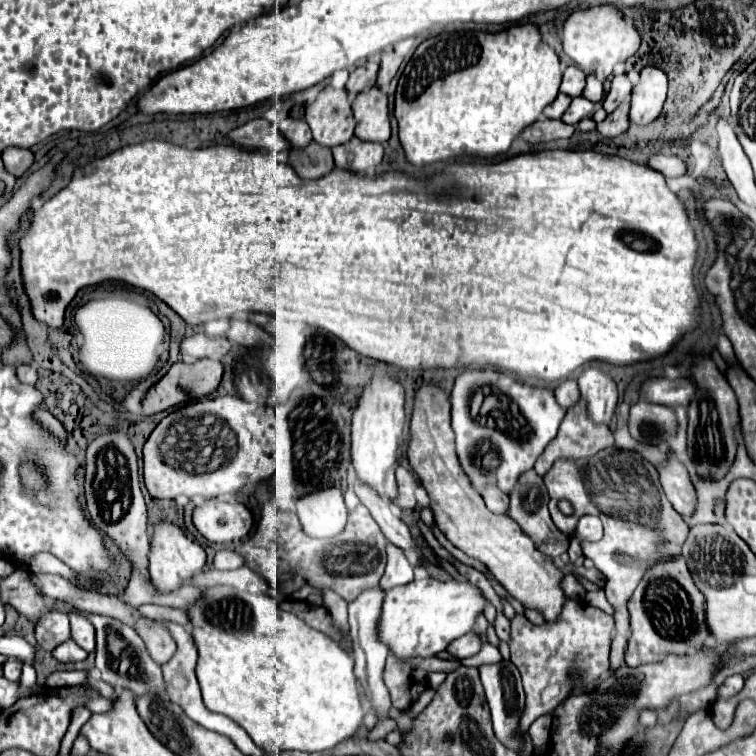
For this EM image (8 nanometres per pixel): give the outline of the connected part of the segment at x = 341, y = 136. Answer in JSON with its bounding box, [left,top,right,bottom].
[305,86,355,148]

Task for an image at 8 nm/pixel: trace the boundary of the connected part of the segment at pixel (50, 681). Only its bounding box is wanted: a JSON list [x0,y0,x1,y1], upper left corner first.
[45,671,87,689]

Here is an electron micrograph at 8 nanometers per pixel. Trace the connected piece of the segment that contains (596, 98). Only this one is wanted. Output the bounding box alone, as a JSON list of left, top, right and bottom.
[583,74,605,102]

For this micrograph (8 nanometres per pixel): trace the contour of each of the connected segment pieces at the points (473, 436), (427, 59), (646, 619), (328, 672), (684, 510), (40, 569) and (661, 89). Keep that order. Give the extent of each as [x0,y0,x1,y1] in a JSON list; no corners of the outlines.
[[451,368,565,494],[393,24,561,166],[625,558,711,666],[189,586,365,752],[659,454,697,518],[25,554,79,580],[629,66,667,126]]

